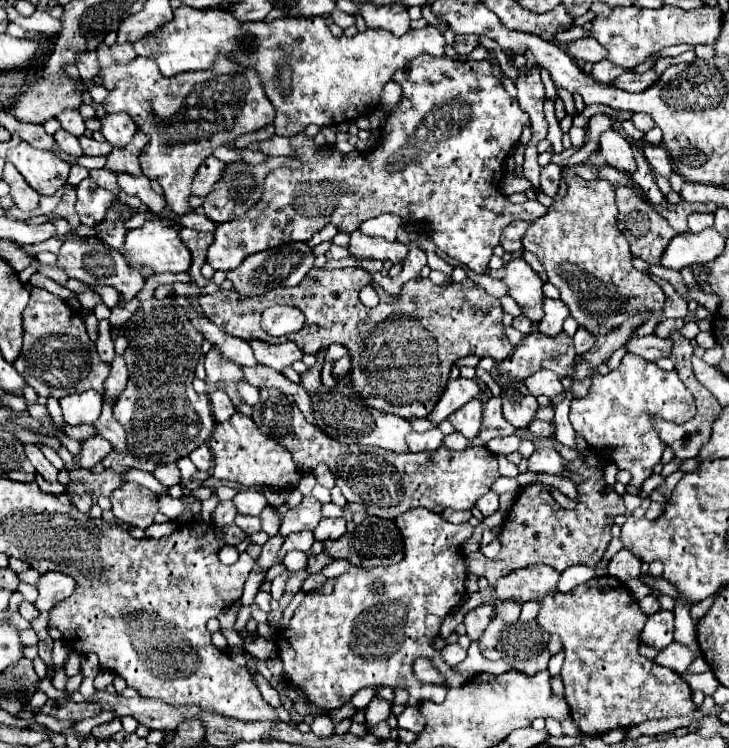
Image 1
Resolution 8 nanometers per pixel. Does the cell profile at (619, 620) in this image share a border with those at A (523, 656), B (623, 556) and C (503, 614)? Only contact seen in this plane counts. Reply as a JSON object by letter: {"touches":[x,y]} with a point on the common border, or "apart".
{"A":{"touches":[542,627]},"B":{"touches":[616,578]},"C":{"touches":[506,598]}}

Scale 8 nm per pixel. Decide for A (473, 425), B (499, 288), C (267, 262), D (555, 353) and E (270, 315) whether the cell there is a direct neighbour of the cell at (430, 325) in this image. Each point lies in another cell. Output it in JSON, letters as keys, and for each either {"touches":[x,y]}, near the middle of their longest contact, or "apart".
{"A":"apart","B":{"touches":[483,288]},"C":{"touches":[271,289]},"D":{"touches":[506,357]},"E":{"touches":[288,333]}}

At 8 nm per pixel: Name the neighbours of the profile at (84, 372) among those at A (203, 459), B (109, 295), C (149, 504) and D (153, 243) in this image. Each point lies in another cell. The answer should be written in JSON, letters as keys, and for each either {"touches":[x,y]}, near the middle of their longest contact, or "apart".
{"A":"apart","B":"apart","C":"apart","D":"apart"}

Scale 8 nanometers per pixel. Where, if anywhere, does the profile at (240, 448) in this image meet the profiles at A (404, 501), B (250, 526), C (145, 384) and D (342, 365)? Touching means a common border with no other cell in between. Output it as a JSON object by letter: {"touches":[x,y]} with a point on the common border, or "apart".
{"A":{"touches":[277,443]},"B":"apart","C":{"touches":[211,432]},"D":"apart"}

